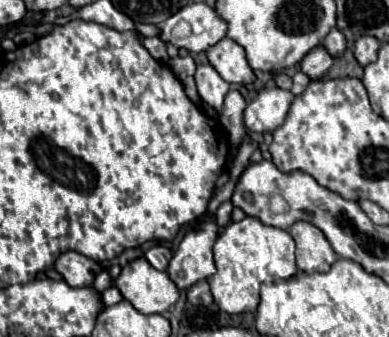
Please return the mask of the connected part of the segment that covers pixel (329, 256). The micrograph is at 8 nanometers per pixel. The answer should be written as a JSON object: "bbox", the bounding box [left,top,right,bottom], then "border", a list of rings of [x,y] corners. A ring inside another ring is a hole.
{"bbox":[289,220,337,272],"border":[[[299,220],[289,228],[297,244],[297,268],[303,272],[325,272],[337,260],[335,250],[329,246],[325,234],[311,222]]]}

